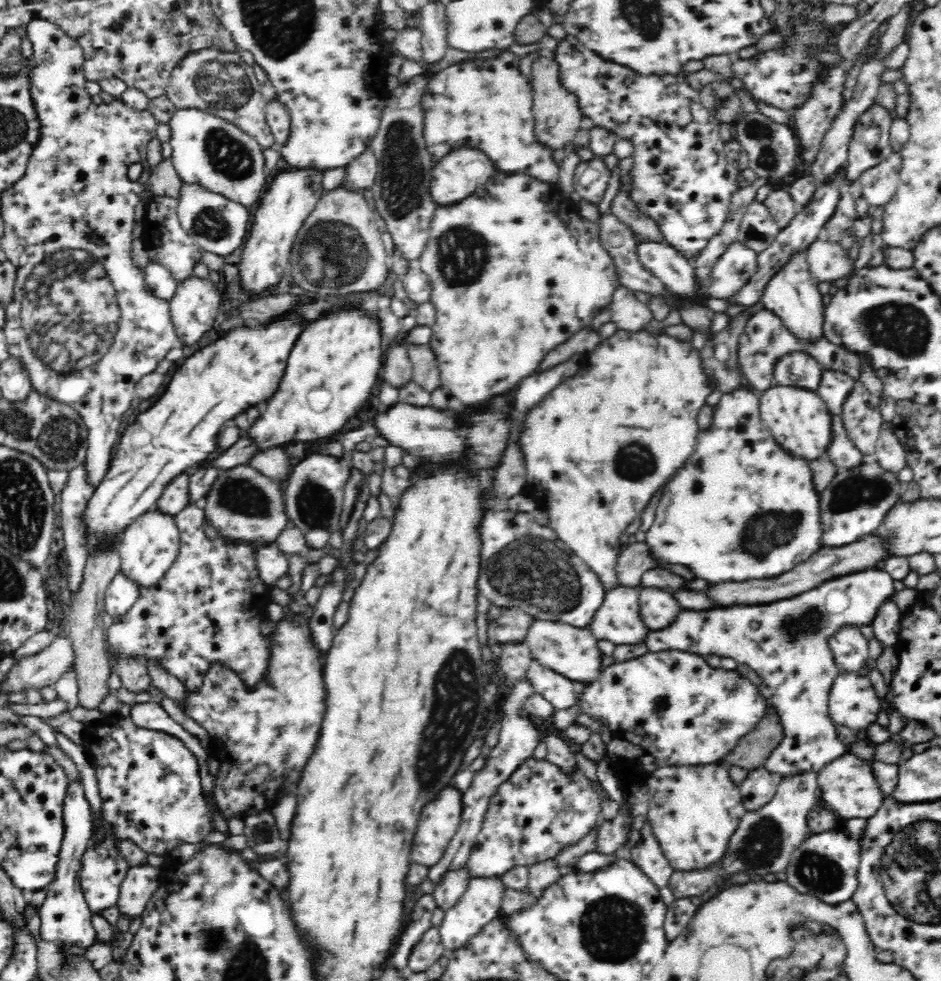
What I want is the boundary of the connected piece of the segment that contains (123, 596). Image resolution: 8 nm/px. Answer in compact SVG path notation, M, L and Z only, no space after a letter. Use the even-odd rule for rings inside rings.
M120 569L109 582L105 592L106 613L113 617L124 614L140 596L140 583L130 579Z

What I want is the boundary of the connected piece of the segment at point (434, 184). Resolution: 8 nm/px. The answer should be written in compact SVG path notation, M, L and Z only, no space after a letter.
M460 148L460 152L452 152L442 160L433 163L430 181L430 197L437 207L452 207L464 201L464 198L474 194L480 184L486 184L488 178L494 174L495 167L487 156L478 150Z

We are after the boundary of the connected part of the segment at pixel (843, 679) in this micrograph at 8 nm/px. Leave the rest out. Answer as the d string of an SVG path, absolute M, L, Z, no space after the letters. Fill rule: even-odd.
M841 672L828 692L830 718L836 724L860 732L883 720L882 706L868 677Z

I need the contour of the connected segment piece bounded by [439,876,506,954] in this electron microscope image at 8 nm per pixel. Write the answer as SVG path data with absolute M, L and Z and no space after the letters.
M499 877L490 878L472 878L464 894L444 912L442 923L439 926L440 940L446 952L452 953L458 950L462 945L468 944L468 941L476 936L485 924L492 922L501 916L501 896L503 890Z

